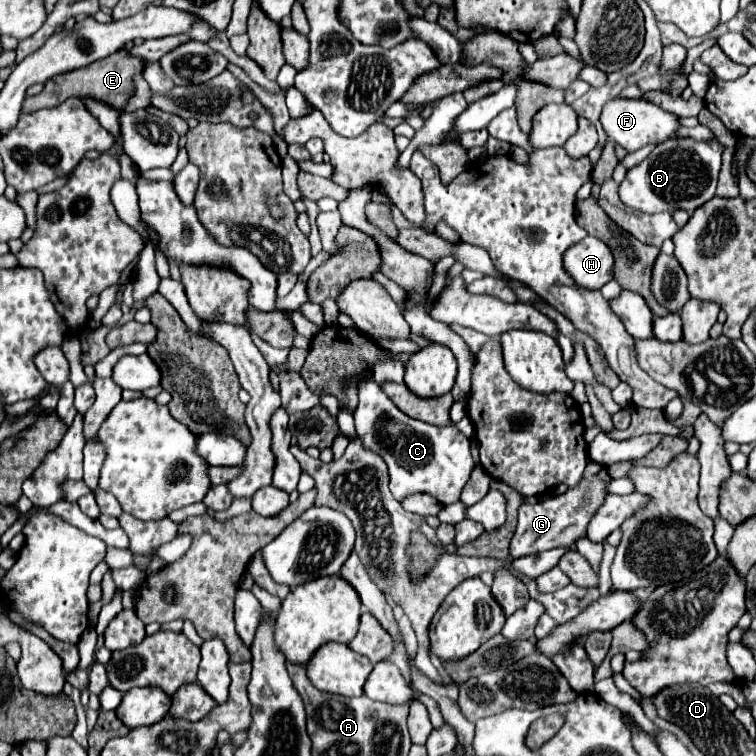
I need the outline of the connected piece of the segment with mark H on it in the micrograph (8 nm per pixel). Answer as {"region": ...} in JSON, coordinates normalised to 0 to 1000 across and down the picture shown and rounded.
{"region":[[[775,312],[770,320],[746,333],[746,357],[775,384],[794,384],[802,373],[807,373],[810,352],[812,341],[807,328],[786,312]]]}

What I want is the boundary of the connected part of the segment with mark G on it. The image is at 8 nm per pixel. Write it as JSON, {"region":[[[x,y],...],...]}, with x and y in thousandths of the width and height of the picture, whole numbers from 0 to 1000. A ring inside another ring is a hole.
{"region":[[[779,608],[772,632],[762,646],[751,646],[746,653],[712,661],[709,667],[690,667],[685,672],[685,698],[675,717],[676,738],[690,738],[698,733],[720,730],[722,725],[738,725],[738,722],[759,722],[762,714],[775,709],[778,690],[788,680],[791,669],[799,667],[802,659],[802,643],[807,640],[804,619],[794,611]]]}

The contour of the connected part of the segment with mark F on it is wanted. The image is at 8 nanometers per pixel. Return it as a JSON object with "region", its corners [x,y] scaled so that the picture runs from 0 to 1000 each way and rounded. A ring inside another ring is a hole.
{"region":[[[812,130],[807,132],[794,153],[796,169],[802,180],[823,193],[831,204],[841,201],[857,190],[876,190],[881,185],[899,185],[897,169],[899,169],[899,156],[894,151],[886,151],[854,132],[825,132],[825,130]]]}

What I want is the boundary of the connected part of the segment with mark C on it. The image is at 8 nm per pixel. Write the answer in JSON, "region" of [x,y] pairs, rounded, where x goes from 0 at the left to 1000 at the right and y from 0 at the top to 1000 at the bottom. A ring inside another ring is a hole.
{"region":[[[495,503],[476,508],[476,532],[468,558],[481,590],[497,595],[497,601],[508,606],[516,624],[516,648],[524,661],[545,651],[569,653],[587,669],[608,661],[608,651],[624,627],[627,608],[619,579],[603,563],[579,566],[537,550]]]}

